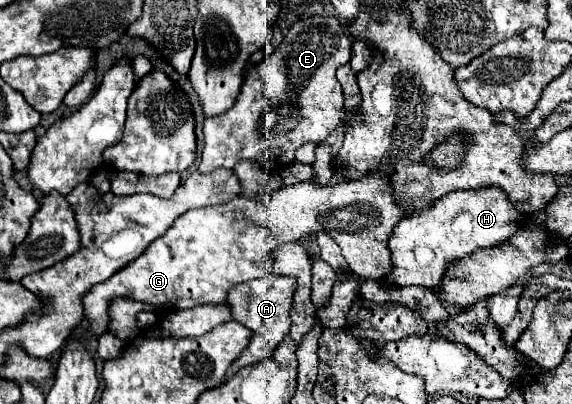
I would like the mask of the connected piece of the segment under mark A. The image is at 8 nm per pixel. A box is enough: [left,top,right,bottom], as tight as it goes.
[224,275,294,381]

